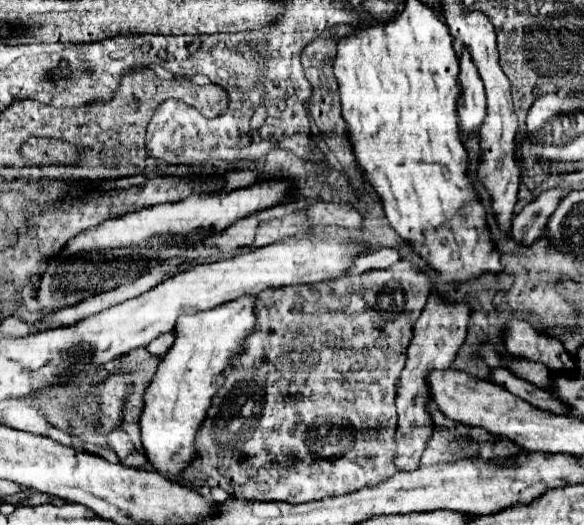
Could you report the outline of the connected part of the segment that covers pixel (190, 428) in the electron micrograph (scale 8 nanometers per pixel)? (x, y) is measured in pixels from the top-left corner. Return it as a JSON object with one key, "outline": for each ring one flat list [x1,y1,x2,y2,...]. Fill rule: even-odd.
{"outline":[[241,296,237,300,215,306,213,310,203,310,203,312,179,316,175,330,173,330,175,332,173,346,161,358,151,384,147,386,147,390,143,394,143,410,139,414,139,428,141,428,143,452,147,458,145,468,153,468,155,472,161,472,169,478,177,478,187,470,187,466,191,466,191,462,197,458,195,434,197,434,199,426,203,424,203,420,207,418,207,410,211,408,211,400,215,398,217,390,225,382,223,370,231,364,231,360,237,354,241,354,245,340,253,334,255,322,257,322,255,296]]}

